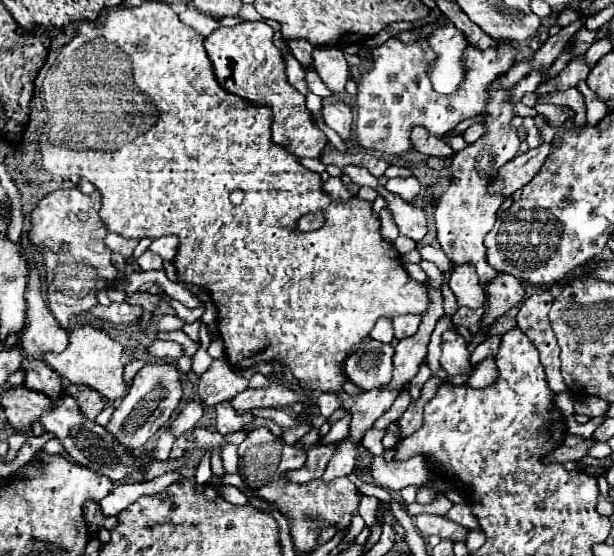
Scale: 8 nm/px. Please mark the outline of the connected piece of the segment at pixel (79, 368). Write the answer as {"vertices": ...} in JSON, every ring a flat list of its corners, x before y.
{"vertices":[[89,324,75,326,69,332,69,346,61,354,47,354,45,362,59,372,65,380,73,384,85,384,93,390,97,390,105,400,119,402,127,394,127,384,123,380,123,346,115,340,111,340,103,330,93,328]]}

